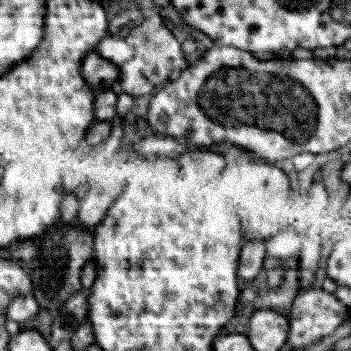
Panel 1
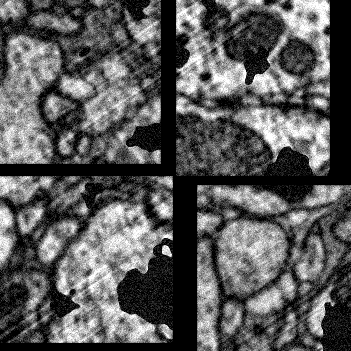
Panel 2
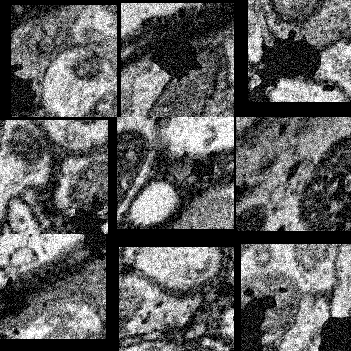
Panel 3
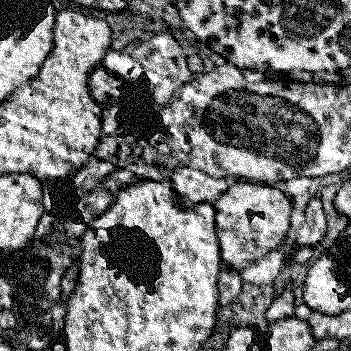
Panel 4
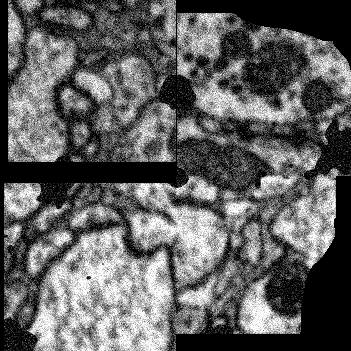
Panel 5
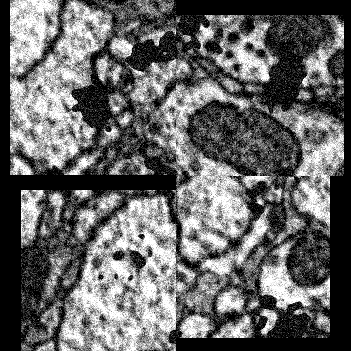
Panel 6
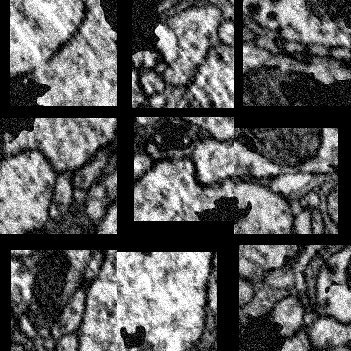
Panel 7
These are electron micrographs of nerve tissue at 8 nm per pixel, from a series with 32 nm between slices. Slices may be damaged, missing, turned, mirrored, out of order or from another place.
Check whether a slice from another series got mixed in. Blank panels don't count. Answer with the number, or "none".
3

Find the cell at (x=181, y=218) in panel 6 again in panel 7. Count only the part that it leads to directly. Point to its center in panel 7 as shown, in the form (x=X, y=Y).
(x=253, y=224)

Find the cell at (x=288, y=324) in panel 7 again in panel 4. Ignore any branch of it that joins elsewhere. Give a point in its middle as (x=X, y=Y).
(x=285, y=306)

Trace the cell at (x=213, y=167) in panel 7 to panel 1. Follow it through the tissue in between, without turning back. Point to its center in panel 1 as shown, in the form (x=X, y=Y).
(x=197, y=167)

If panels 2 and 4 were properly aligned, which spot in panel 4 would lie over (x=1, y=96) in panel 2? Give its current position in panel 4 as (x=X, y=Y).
(x=47, y=71)

